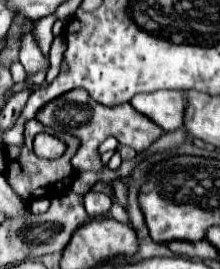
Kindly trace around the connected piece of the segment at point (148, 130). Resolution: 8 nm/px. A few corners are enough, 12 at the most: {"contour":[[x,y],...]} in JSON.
{"contour":[[83,88],[43,106],[37,120],[79,138],[77,172],[105,167],[107,136],[143,152],[163,134],[131,104],[103,106]]}

